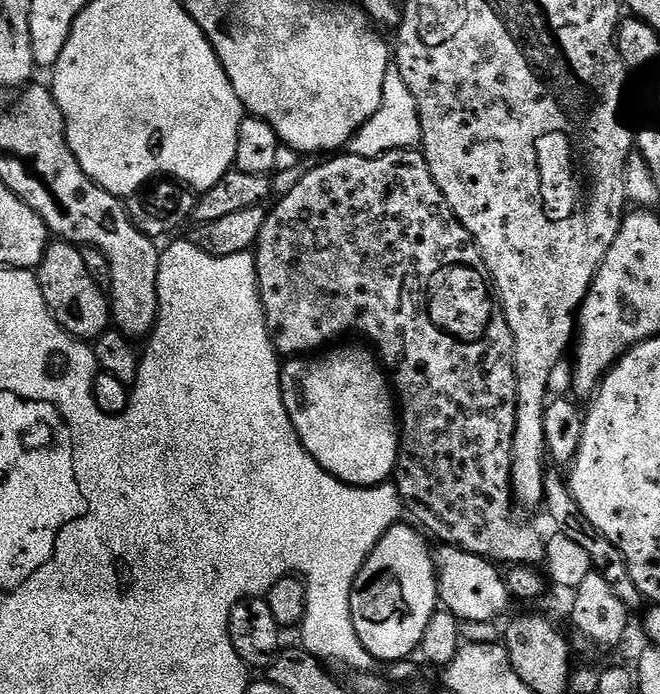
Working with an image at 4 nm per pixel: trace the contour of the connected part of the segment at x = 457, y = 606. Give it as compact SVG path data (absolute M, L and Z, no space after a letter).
M440 546L435 549L436 585L440 591L439 603L463 622L495 621L510 605L508 581L486 556L475 556L460 548Z

